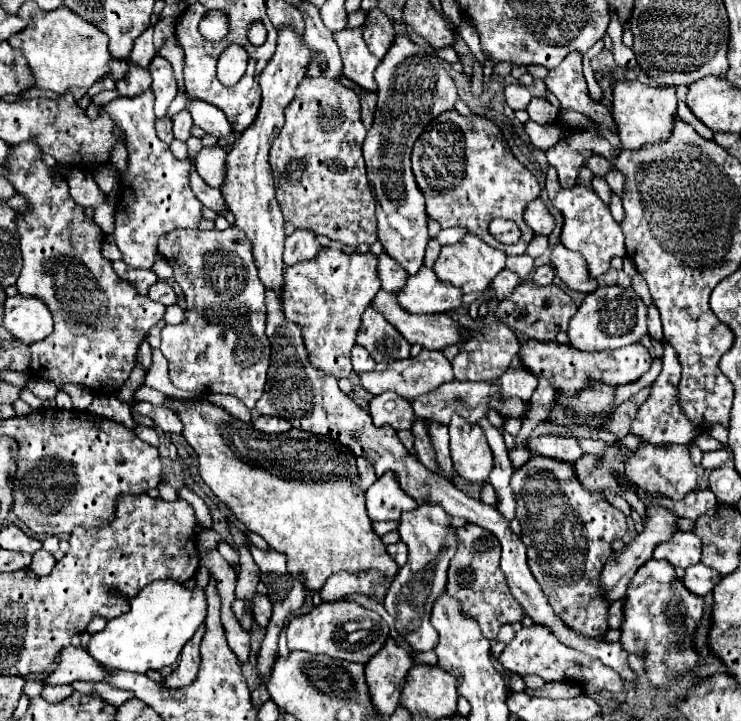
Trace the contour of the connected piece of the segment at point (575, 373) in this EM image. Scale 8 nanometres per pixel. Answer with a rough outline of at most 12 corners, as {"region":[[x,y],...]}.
{"region":[[530,340],[522,364],[576,394],[584,380],[622,386],[650,370],[642,344],[580,352]]}

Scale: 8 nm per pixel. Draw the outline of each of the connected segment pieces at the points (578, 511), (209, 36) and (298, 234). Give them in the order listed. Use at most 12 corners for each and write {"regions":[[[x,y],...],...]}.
{"regions":[[[532,456],[514,472],[528,566],[568,628],[604,640],[600,572],[626,516]],[[211,10],[199,23],[206,40],[222,40],[228,34],[228,18]],[[296,230],[286,238],[284,264],[310,260],[320,250],[316,232]]]}

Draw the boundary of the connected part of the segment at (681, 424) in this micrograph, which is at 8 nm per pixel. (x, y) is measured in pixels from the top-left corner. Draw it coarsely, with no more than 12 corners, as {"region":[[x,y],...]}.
{"region":[[664,348],[630,432],[654,444],[690,444],[698,428],[678,400],[680,362]]}

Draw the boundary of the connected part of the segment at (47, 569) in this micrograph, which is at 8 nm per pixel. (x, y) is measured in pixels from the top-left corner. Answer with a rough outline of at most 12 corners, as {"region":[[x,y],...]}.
{"region":[[42,548],[32,556],[30,570],[50,574],[54,556]]}

